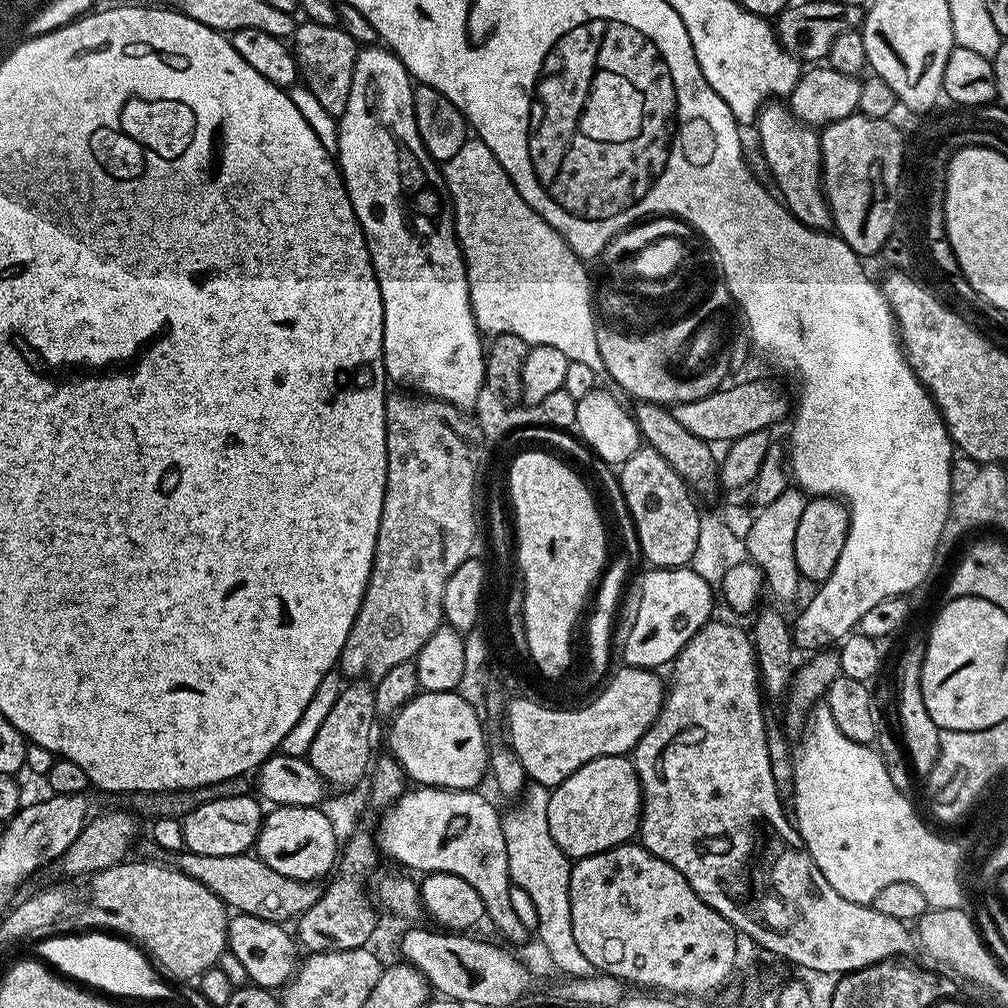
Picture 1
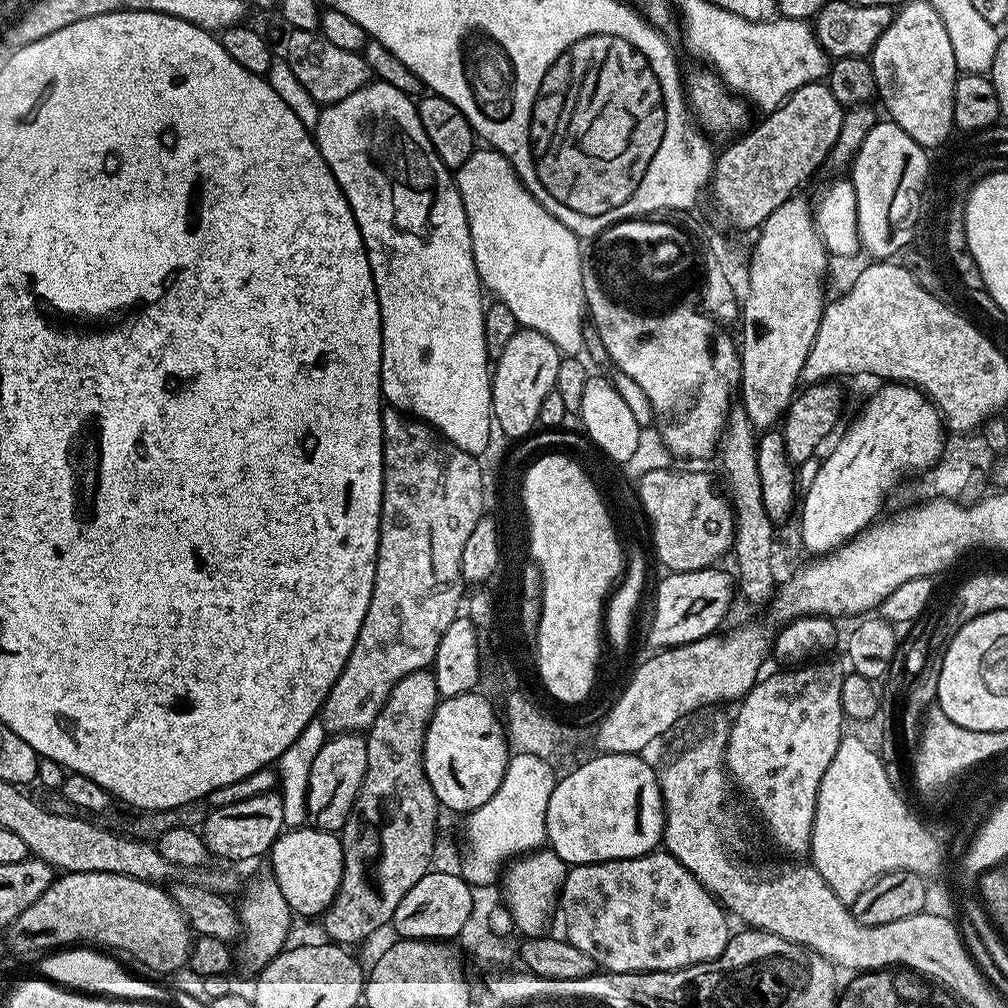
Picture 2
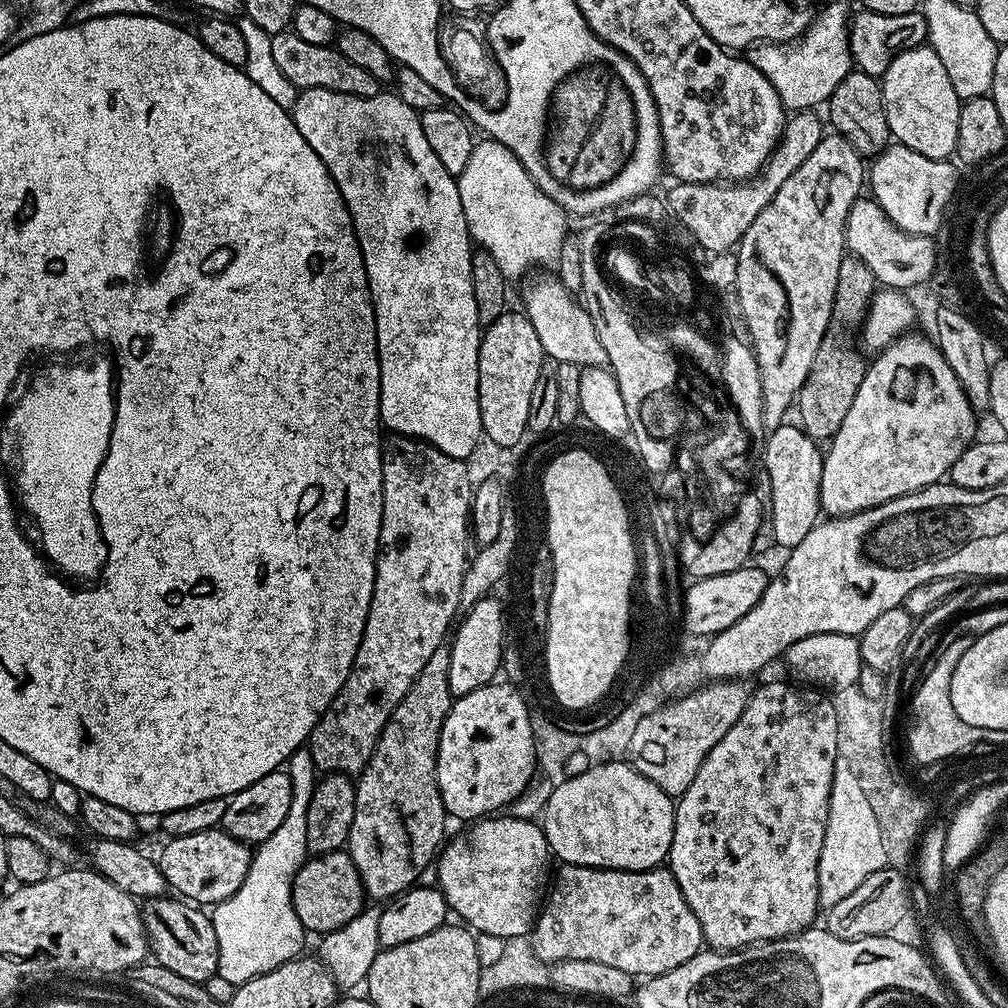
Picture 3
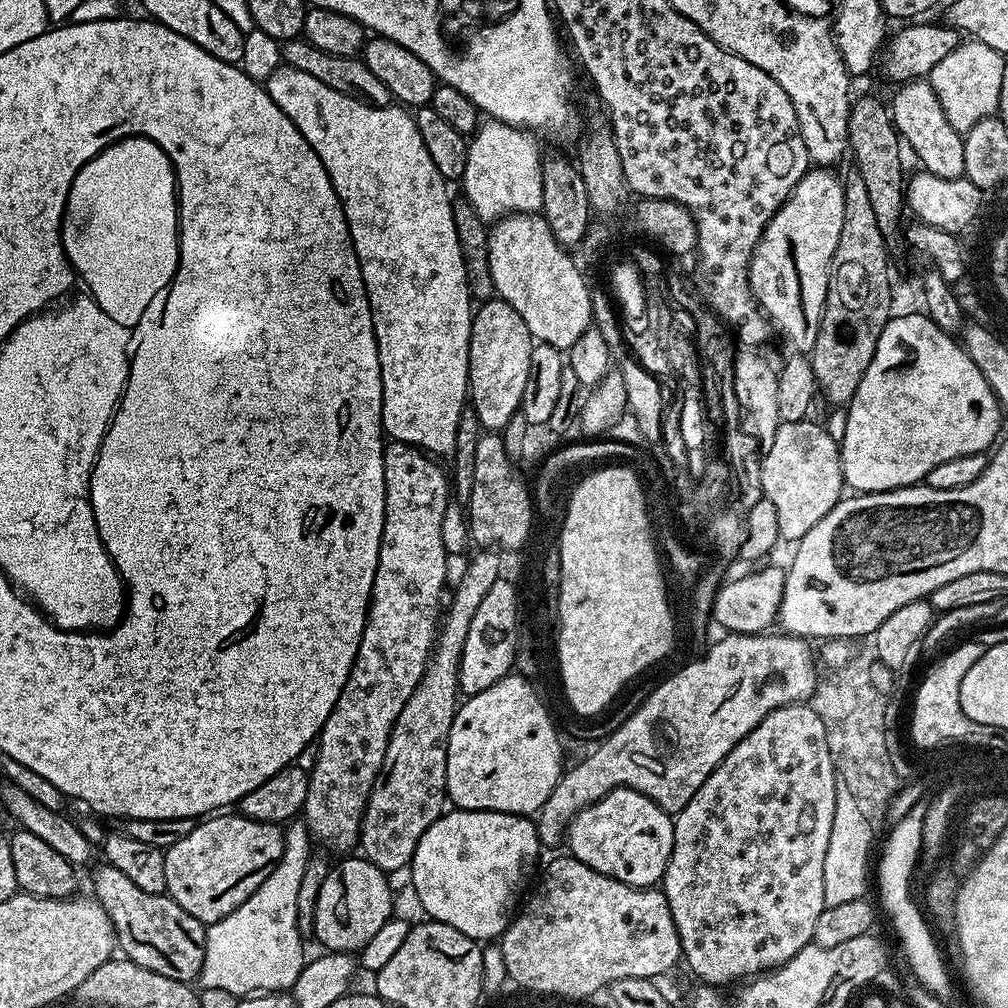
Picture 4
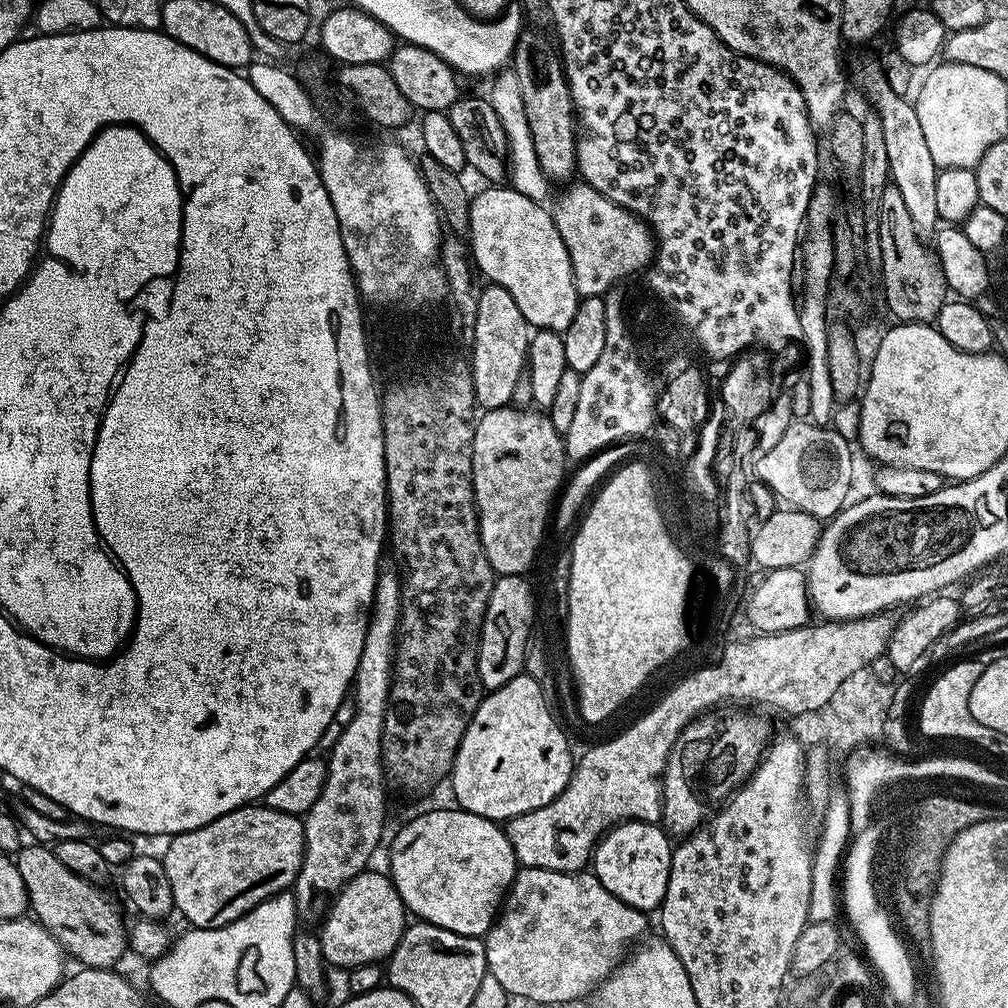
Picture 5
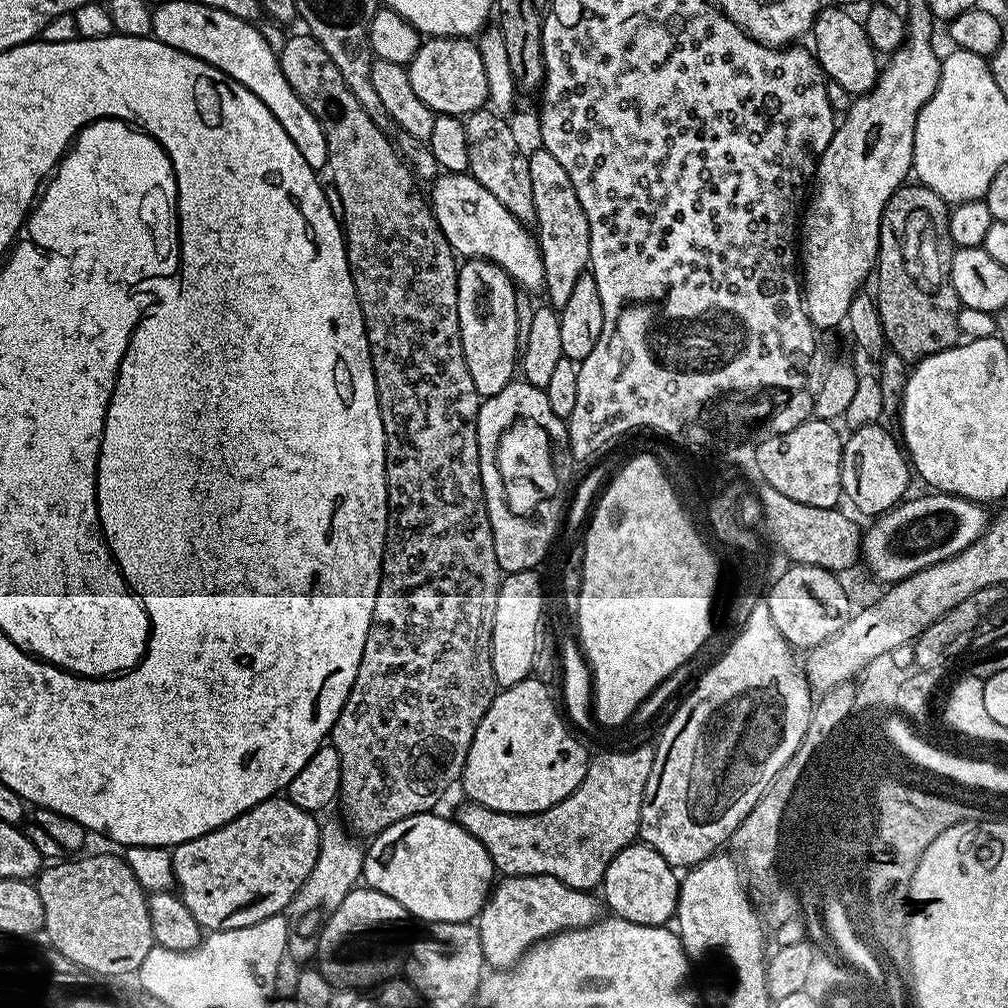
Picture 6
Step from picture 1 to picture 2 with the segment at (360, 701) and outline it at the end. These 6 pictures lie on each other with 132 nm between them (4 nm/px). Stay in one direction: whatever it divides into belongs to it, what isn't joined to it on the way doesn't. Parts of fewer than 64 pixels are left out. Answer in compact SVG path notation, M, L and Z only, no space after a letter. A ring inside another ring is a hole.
M337 733L324 741L311 763L307 787L307 823L322 832L343 831L360 793L367 766L366 738L359 733Z

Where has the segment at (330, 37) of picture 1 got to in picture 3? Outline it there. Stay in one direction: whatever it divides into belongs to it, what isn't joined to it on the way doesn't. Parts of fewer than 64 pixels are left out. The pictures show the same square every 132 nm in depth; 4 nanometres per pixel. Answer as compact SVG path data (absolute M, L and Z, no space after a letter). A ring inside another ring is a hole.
M289 30L272 36L271 53L274 54L275 63L282 70L282 74L286 74L290 82L294 82L297 90L321 88L362 98L381 95L382 81L374 78L374 74L367 70L362 70L355 62L349 62L335 46L314 46Z

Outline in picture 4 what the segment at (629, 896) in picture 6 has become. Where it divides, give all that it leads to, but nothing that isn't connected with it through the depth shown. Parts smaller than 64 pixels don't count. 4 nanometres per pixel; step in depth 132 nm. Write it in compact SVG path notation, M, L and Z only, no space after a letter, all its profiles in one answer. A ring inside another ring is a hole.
M616 788L598 802L586 806L568 824L566 845L573 857L586 866L626 882L626 886L650 888L659 885L670 862L674 846L673 817L646 794L629 788Z

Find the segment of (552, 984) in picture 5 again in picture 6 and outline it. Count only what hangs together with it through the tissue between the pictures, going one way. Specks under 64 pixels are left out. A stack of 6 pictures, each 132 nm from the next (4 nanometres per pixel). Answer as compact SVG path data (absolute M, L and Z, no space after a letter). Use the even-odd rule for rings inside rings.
M506 876L493 887L492 895L484 903L478 919L476 929L482 942L482 954L485 965L492 970L512 968L520 963L520 959L527 954L539 940L548 936L557 936L560 932L585 928L601 919L602 900L599 895L582 888L571 888L563 884L558 878L549 876Z

